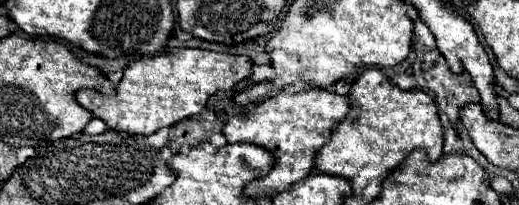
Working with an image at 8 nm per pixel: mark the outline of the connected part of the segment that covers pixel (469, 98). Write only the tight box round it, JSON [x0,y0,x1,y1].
[414,19,480,121]

